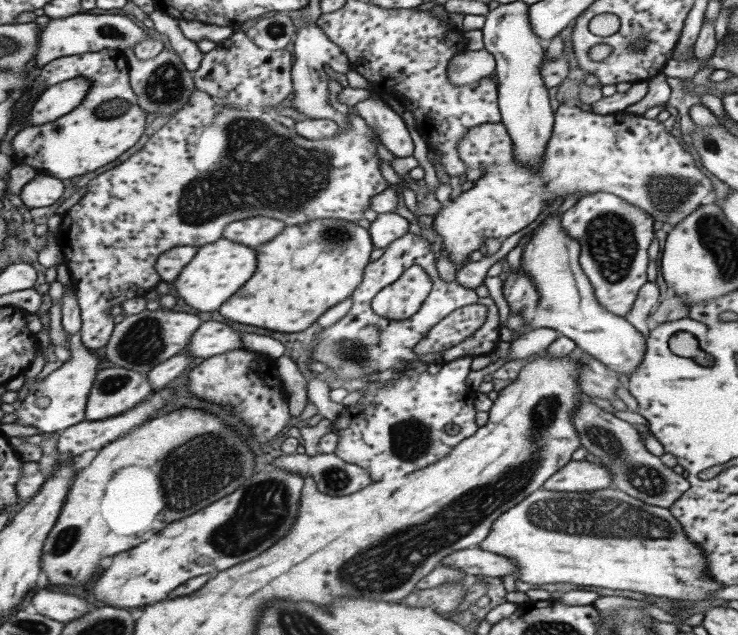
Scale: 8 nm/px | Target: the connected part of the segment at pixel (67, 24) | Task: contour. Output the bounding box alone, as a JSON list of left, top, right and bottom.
[34,12,151,68]

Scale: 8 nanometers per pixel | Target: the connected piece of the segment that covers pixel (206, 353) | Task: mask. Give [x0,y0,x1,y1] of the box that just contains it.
[185,322,241,360]

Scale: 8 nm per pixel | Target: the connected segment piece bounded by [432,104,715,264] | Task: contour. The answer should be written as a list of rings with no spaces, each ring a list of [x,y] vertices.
[[[560,104],[555,108],[552,131],[535,172],[514,159],[509,135],[501,122],[471,127],[458,138],[456,153],[467,169],[483,168],[484,174],[474,181],[470,189],[441,205],[432,220],[435,234],[441,236],[441,251],[448,254],[453,264],[463,264],[463,260],[468,258],[471,252],[484,245],[486,238],[503,240],[525,227],[532,227],[546,211],[546,204],[550,204],[552,200],[560,203],[575,192],[579,192],[581,197],[589,192],[613,193],[647,212],[655,222],[664,222],[665,228],[677,224],[698,206],[713,204],[715,201],[715,193],[709,179],[695,167],[691,155],[685,151],[679,140],[666,134],[662,124],[656,119],[647,120],[624,110],[601,116],[583,111],[579,107]]]

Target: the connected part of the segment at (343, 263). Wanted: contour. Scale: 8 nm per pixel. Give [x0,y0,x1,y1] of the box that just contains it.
[218,218,374,332]

